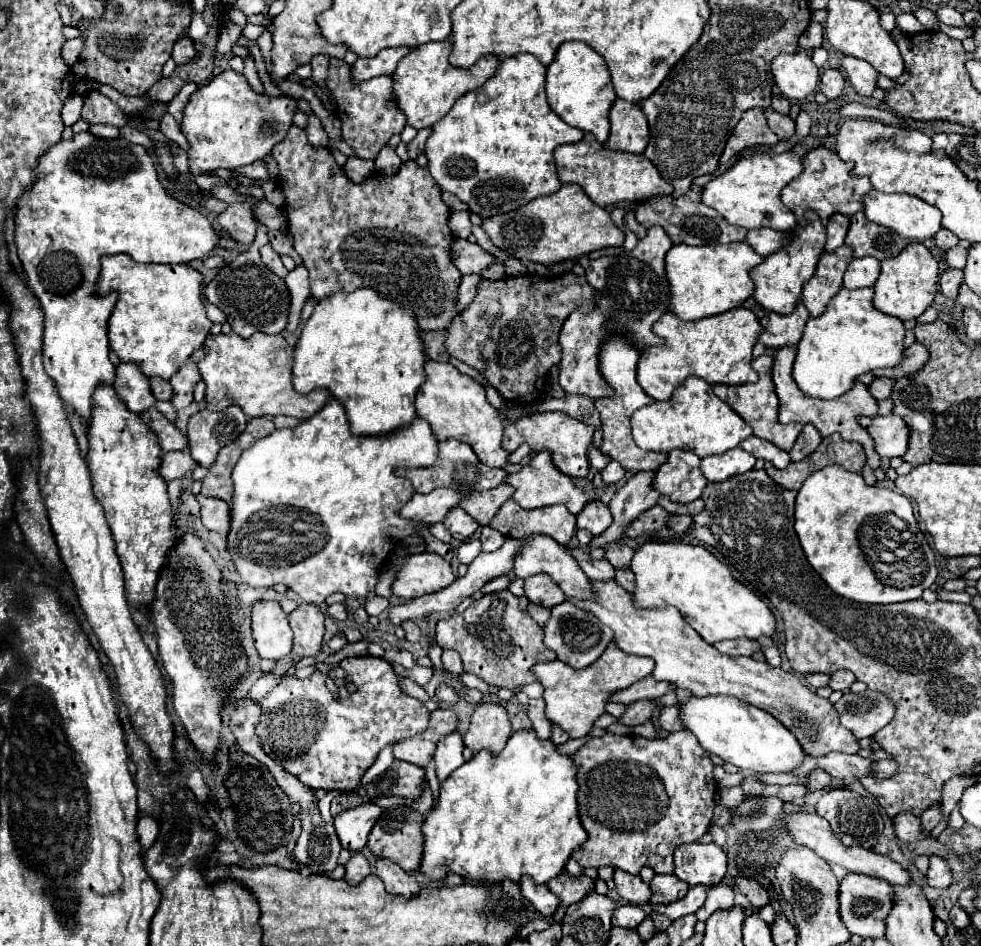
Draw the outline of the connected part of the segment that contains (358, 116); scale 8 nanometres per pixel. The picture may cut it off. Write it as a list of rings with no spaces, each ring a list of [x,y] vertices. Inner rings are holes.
[[[341,59],[329,61],[329,73],[327,73],[327,87],[335,97],[337,113],[343,123],[343,139],[349,147],[353,147],[355,155],[361,159],[375,159],[381,147],[395,135],[401,133],[405,127],[405,115],[399,111],[399,107],[393,101],[391,77],[375,77],[369,81],[363,81],[359,85],[349,83],[351,67]]]

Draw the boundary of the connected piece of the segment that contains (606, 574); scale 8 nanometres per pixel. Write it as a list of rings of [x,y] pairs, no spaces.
[[[567,545],[567,551],[575,557],[575,561],[579,563],[579,567],[585,571],[585,575],[589,579],[613,579],[615,575],[615,569],[611,567],[611,563],[607,563],[605,559],[593,559],[587,551],[583,551],[581,547],[569,547]]]

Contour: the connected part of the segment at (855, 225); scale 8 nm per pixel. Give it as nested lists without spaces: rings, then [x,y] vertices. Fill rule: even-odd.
[[[863,211],[851,217],[851,227],[847,231],[845,243],[855,249],[855,257],[875,257],[883,261],[885,257],[895,257],[907,247],[907,239],[899,237],[895,231],[875,225],[865,219]]]

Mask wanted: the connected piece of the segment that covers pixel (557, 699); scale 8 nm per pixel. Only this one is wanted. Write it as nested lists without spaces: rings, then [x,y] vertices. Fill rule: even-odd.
[[[609,643],[607,651],[603,651],[603,655],[591,667],[585,667],[583,671],[575,671],[573,667],[567,667],[567,663],[559,659],[539,663],[531,671],[537,677],[537,681],[543,685],[547,719],[559,725],[565,733],[569,733],[571,739],[577,739],[577,737],[585,737],[591,731],[593,721],[605,713],[605,705],[611,693],[619,689],[627,689],[635,681],[641,681],[643,677],[651,675],[653,667],[655,663],[651,657],[649,659],[635,657],[615,647],[615,643]]]

